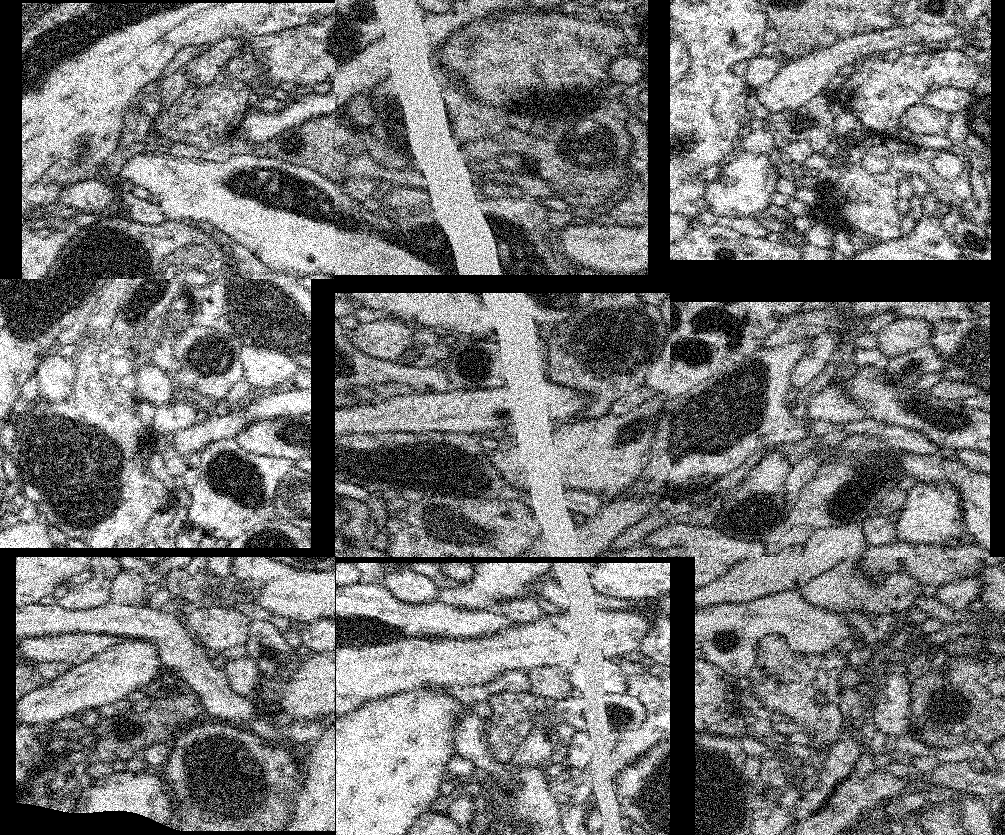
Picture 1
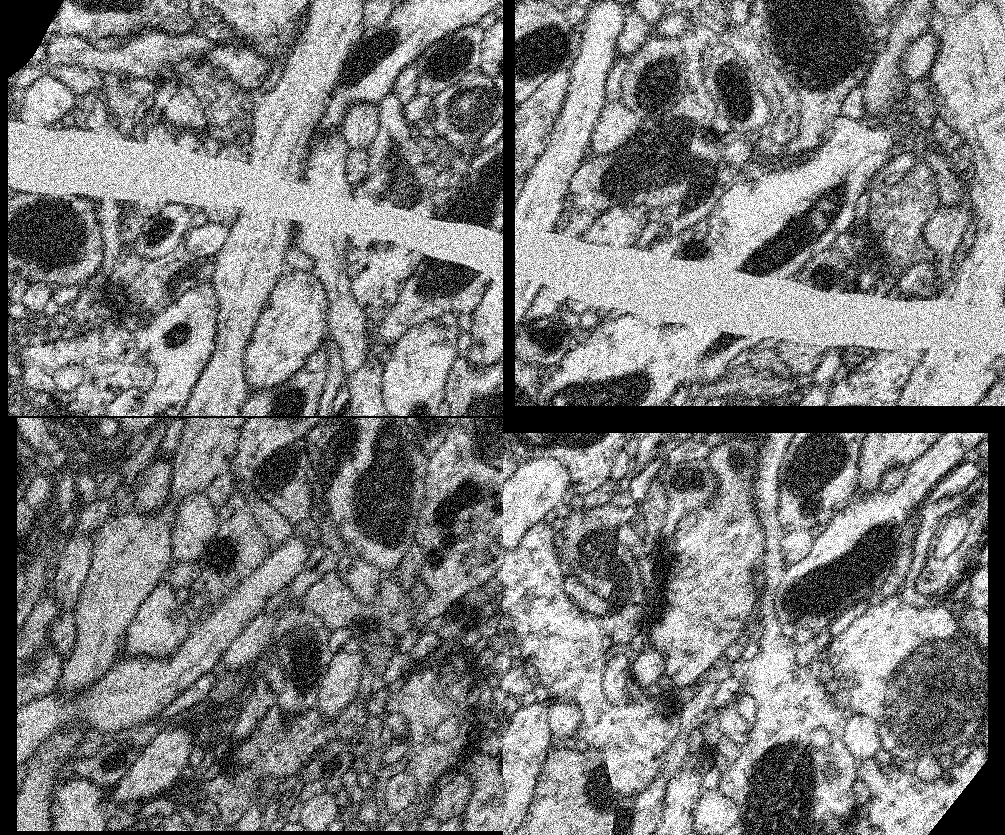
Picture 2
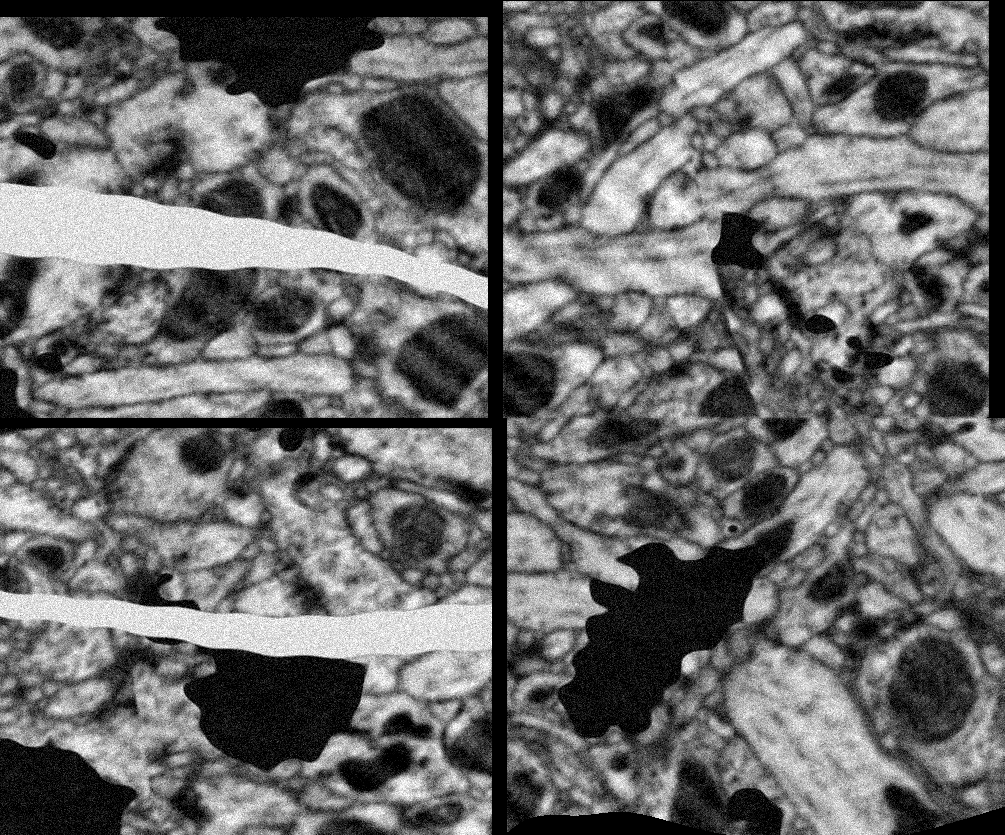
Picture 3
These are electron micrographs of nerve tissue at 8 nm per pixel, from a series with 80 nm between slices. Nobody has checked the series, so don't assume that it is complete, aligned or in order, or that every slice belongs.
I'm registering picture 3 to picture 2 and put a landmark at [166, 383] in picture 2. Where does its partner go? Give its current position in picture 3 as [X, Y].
[862, 220]

